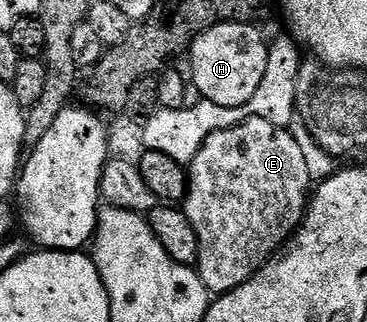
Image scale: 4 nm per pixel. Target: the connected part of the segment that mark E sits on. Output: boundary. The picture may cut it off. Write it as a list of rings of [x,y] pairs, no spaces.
[[[252,117],[207,138],[189,165],[187,197],[181,210],[189,217],[197,233],[197,270],[212,296],[226,295],[248,283],[264,263],[290,240],[307,214],[312,191],[313,181],[309,177],[309,169],[305,169],[305,156],[290,130],[273,125],[262,117]]]

